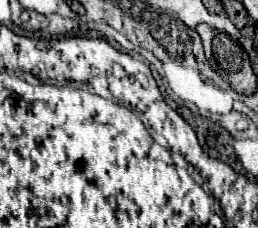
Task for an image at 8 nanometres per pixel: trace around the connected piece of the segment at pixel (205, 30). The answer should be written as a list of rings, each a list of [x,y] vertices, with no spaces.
[[[206,23],[198,25],[196,29],[198,29],[198,35],[200,35],[202,43],[204,43],[204,51],[206,51],[206,57],[210,59],[210,57],[212,57],[212,51],[210,51],[210,43],[212,43],[212,39],[214,39],[216,31],[214,31],[210,25],[206,25]]]

